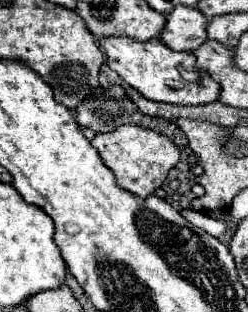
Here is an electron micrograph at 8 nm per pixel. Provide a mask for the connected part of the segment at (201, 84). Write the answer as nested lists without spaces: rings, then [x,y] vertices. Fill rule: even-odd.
[[[103,37],[99,47],[107,55],[109,67],[131,87],[135,87],[143,97],[153,101],[177,103],[177,105],[203,105],[213,103],[219,97],[219,85],[209,73],[195,67],[195,55],[189,51],[171,51],[161,39],[135,41],[131,37]],[[187,73],[191,73],[191,79]]]

